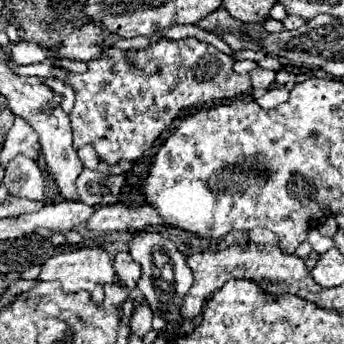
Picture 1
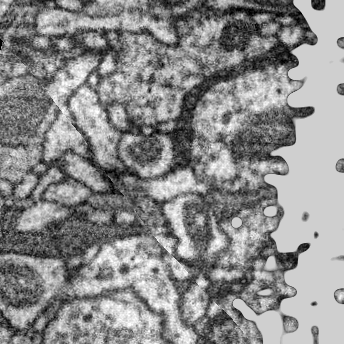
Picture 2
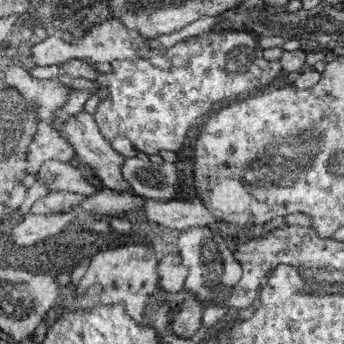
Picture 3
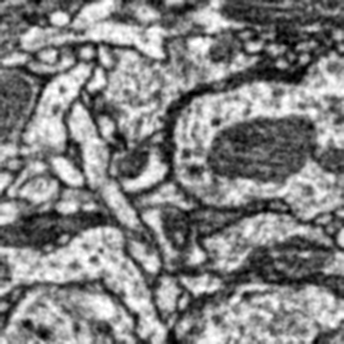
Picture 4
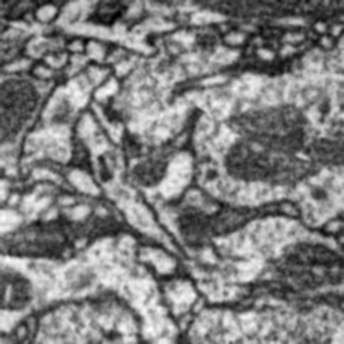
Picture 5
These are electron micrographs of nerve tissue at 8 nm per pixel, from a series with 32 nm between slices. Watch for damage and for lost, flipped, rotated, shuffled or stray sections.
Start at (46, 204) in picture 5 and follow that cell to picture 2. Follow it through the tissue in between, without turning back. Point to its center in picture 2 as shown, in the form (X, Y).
(67, 193)

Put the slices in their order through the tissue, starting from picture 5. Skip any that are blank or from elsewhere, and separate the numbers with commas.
5, 4, 2, 3, 1

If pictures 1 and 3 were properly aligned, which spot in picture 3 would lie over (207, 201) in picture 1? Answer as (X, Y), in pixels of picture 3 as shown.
(245, 194)

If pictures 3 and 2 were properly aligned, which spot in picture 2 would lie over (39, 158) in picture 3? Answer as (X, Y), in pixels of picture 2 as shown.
(56, 145)

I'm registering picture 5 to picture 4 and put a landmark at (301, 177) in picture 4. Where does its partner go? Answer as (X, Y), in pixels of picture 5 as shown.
(314, 179)

